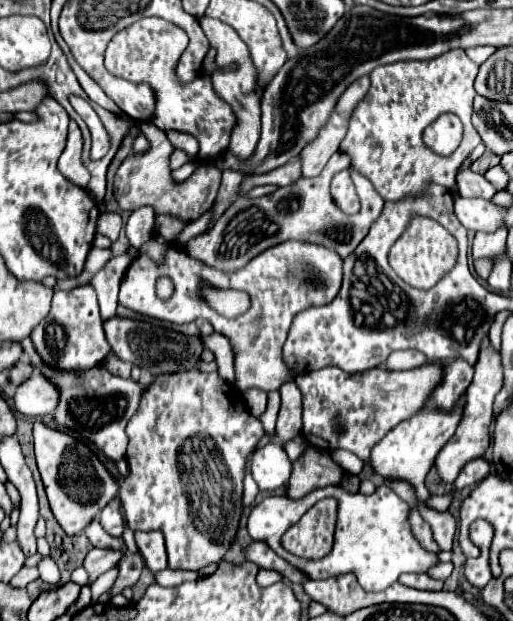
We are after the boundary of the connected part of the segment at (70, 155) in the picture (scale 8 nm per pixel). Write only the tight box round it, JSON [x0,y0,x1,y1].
[59,119,91,188]

